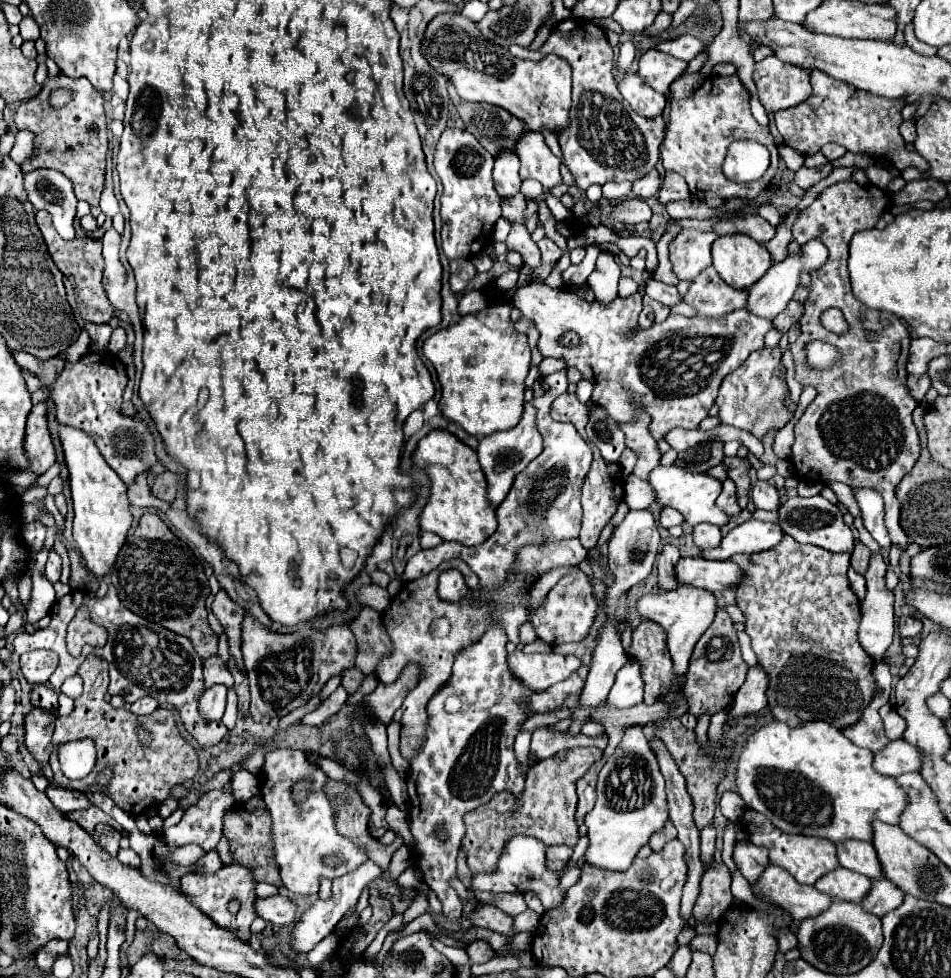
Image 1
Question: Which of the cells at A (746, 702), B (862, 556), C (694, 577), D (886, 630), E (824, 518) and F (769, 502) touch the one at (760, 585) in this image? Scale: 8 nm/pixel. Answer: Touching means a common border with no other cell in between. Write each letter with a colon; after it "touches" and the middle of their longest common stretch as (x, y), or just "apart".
A: touches (768, 683)
B: touches (849, 559)
C: touches (742, 571)
D: touches (857, 635)
E: touches (815, 546)
F: apart

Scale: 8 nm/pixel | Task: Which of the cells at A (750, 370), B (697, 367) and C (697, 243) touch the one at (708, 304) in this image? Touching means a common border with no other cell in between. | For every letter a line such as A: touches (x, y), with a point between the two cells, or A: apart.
A: apart
B: touches (721, 315)
C: touches (700, 272)

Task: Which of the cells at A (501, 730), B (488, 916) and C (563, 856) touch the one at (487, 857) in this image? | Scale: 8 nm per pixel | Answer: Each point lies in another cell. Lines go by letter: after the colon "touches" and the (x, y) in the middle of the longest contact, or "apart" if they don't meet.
A: touches (487, 802)
B: apart
C: touches (560, 844)

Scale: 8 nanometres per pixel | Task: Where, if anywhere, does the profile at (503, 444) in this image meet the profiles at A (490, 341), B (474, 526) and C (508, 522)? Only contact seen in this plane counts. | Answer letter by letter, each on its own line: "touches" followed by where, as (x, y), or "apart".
A: touches (509, 428)
B: touches (486, 480)
C: touches (533, 458)

